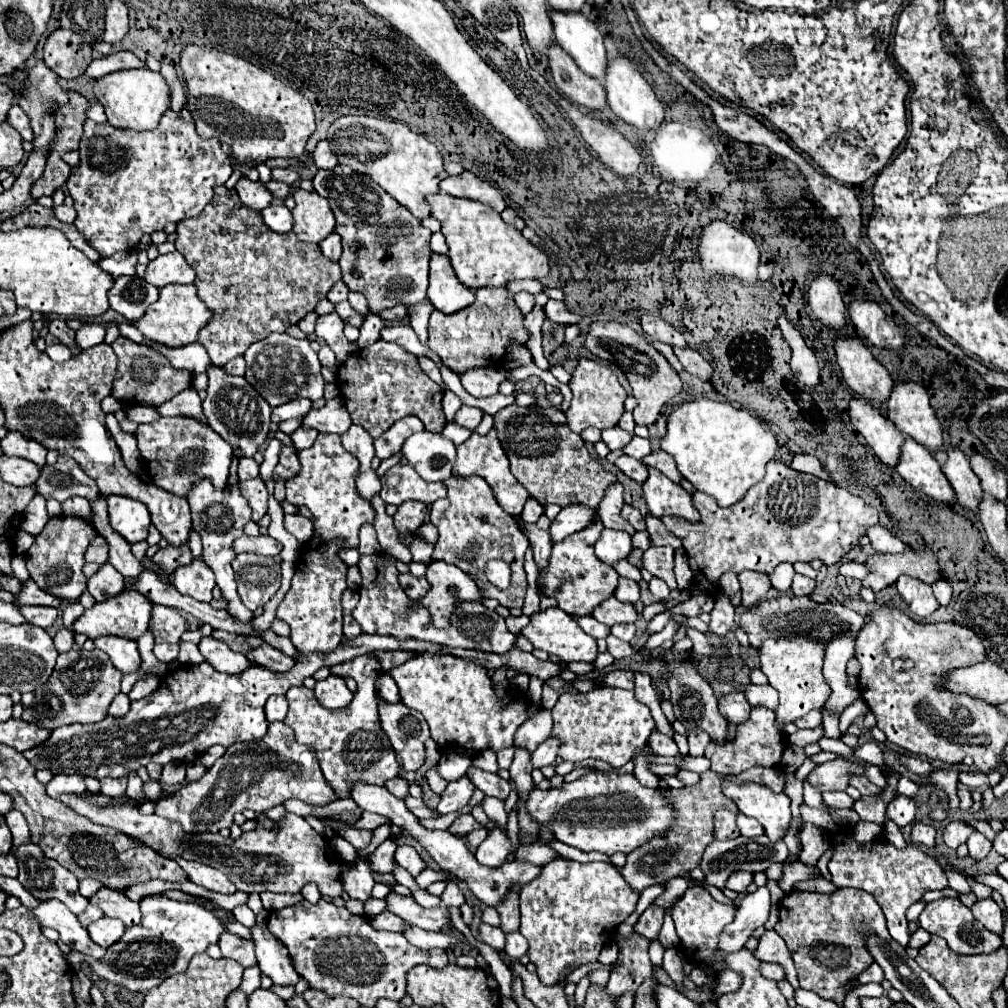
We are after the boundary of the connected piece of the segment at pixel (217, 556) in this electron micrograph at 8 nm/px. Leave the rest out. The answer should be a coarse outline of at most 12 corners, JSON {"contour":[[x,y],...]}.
{"contour":[[210,481],[190,491],[192,525],[202,557],[216,575],[226,611],[254,615],[236,593],[232,541],[244,533],[250,507],[238,485]]}

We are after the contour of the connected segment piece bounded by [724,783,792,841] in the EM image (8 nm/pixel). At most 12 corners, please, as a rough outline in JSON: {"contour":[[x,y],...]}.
{"contour":[[724,783],[740,813],[770,841],[790,829],[790,797],[756,783]]}

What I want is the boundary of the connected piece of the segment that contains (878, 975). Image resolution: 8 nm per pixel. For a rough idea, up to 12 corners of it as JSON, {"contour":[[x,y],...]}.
{"contour":[[872,963],[854,979],[846,993],[860,985],[884,981],[884,971],[878,963]]}

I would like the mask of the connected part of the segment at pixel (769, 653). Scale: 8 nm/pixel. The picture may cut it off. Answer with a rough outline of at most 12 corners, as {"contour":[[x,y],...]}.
{"contour":[[810,637],[762,643],[762,673],[780,693],[776,727],[830,695],[824,645]]}

